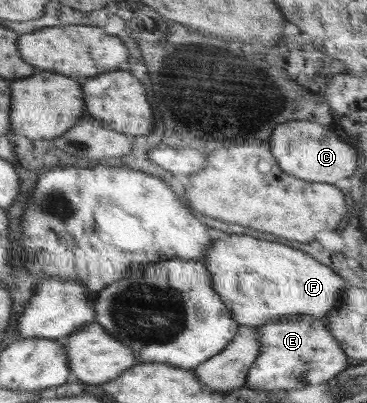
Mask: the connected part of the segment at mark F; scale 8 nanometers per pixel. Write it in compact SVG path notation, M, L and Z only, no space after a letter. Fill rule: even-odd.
M242 231L214 239L202 260L211 273L214 291L229 307L233 320L239 325L261 326L285 315L310 314L322 317L341 306L341 297L347 285L345 279L311 255L282 243L257 239Z

